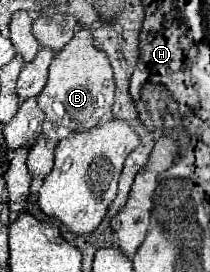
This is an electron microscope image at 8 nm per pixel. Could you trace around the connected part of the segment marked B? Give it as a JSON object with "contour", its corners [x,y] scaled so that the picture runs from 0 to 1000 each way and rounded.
{"contour":[[[362,107],[352,136],[305,165],[295,188],[267,195],[229,305],[181,349],[181,386],[219,415],[219,438],[267,467],[324,467],[333,482],[410,482],[467,460],[495,423],[524,408],[543,379],[543,276],[533,239],[486,180],[448,165],[448,136],[429,107]]]}

